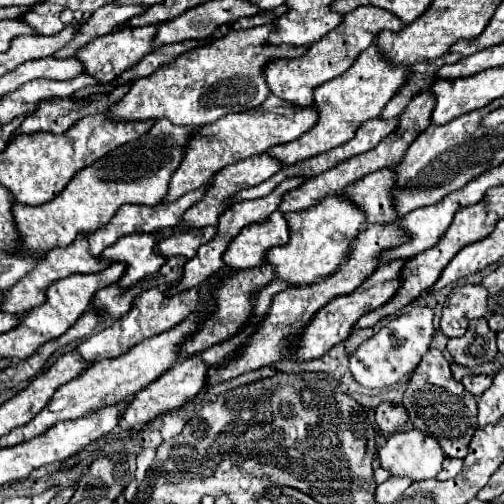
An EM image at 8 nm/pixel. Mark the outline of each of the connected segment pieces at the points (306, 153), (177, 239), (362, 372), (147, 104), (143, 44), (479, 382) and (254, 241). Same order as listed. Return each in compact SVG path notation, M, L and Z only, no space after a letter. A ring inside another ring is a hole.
M370 45L364 53L360 53L360 57L354 61L354 65L346 73L320 85L314 91L314 105L320 113L318 123L308 133L304 133L300 139L270 147L266 153L282 161L284 165L294 165L298 161L310 159L318 153L330 151L350 141L364 121L374 119L382 113L386 103L400 91L400 87L404 87L406 79L408 79L406 67L392 67L380 49L376 45Z
M204 227L204 229L180 229L172 233L170 237L164 237L158 243L158 253L164 257L176 257L184 255L192 259L196 255L198 247L202 243L208 243L216 235L216 227Z
M414 307L410 313L392 319L374 337L366 339L350 359L350 371L358 383L370 389L384 389L398 383L404 375L412 373L420 359L430 349L434 337L434 311L430 307Z
M274 23L252 27L246 31L230 31L226 37L216 39L208 45L196 47L176 63L168 67L160 67L148 77L136 79L130 91L118 101L108 113L114 119L124 121L144 121L144 119L160 119L168 117L176 125L208 125L218 121L224 115L248 111L260 107L264 99L270 95L264 77L264 65L272 59L288 59L302 57L308 47L292 47L292 45L272 45L268 43L268 35L276 31Z
M146 25L146 27L120 27L104 37L96 37L90 41L84 49L76 53L76 57L84 63L84 71L98 79L100 83L112 83L122 71L134 67L142 57L154 51L152 41L156 37L158 25Z
M466 375L460 383L466 387L466 391L470 391L470 393L474 393L478 397L490 387L492 377L490 375Z
M280 211L272 213L266 223L244 227L228 245L224 261L232 269L252 269L266 263L266 253L272 247L284 245L290 239L290 227Z

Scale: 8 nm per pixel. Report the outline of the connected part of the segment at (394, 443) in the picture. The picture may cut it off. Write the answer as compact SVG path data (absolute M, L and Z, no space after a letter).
M420 429L398 431L378 449L378 459L392 475L404 475L412 481L432 479L440 473L446 453L440 443Z

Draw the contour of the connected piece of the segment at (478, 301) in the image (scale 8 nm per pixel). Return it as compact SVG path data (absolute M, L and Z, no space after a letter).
M462 285L456 287L442 309L440 329L448 337L464 335L468 323L488 315L488 289L484 285Z

